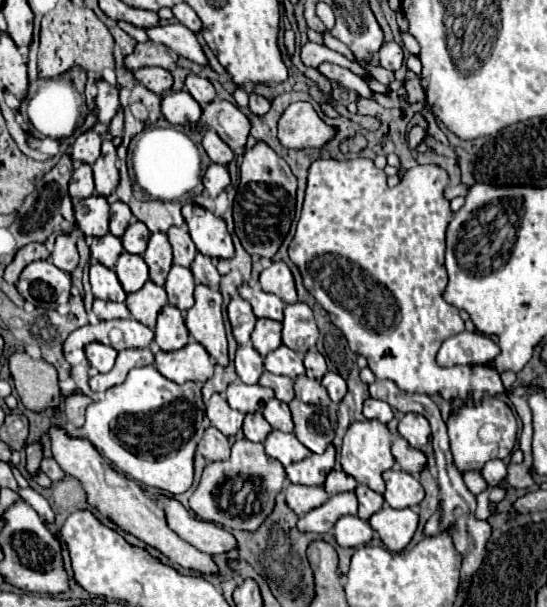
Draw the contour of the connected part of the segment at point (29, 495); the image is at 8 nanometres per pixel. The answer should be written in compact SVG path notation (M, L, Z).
M22 488L22 490L20 490L20 496L42 516L42 520L44 520L46 524L52 524L52 522L54 522L54 512L50 510L50 504L48 504L38 492L34 492L32 488Z

